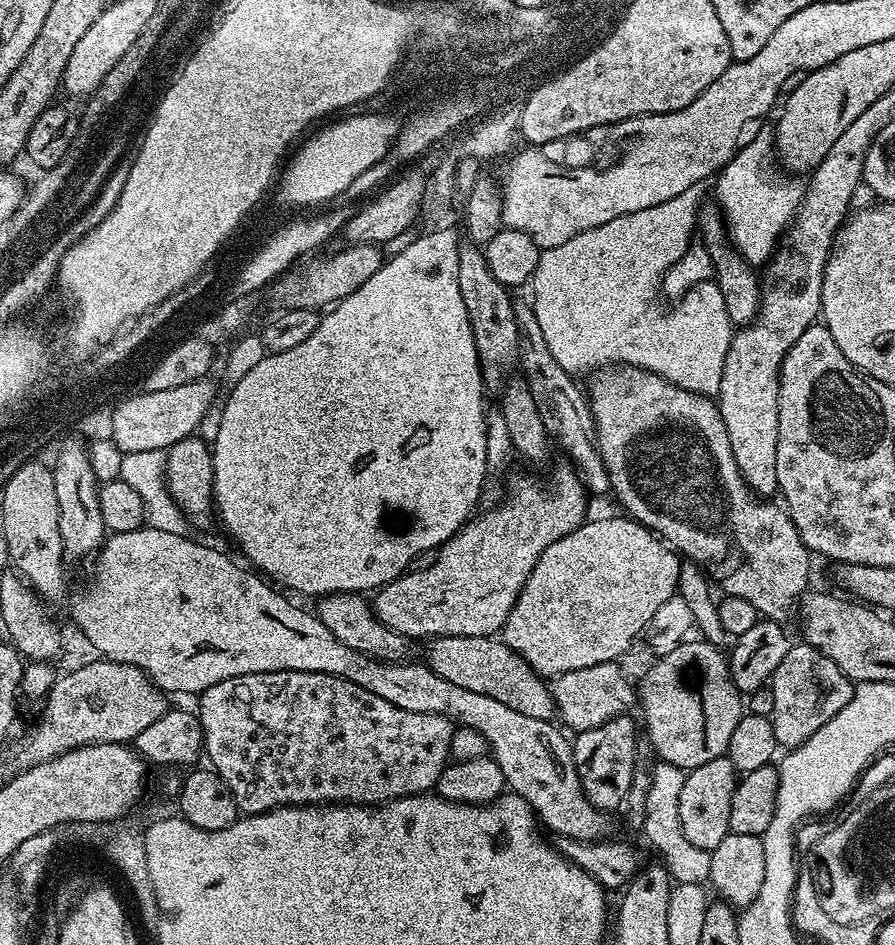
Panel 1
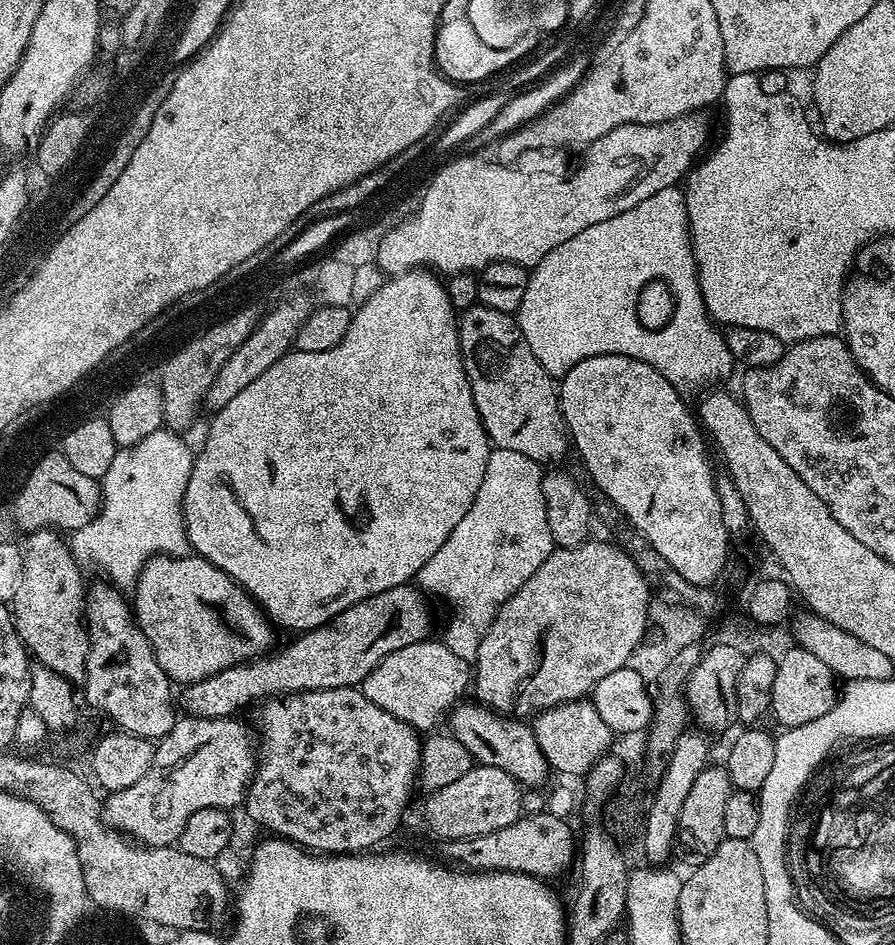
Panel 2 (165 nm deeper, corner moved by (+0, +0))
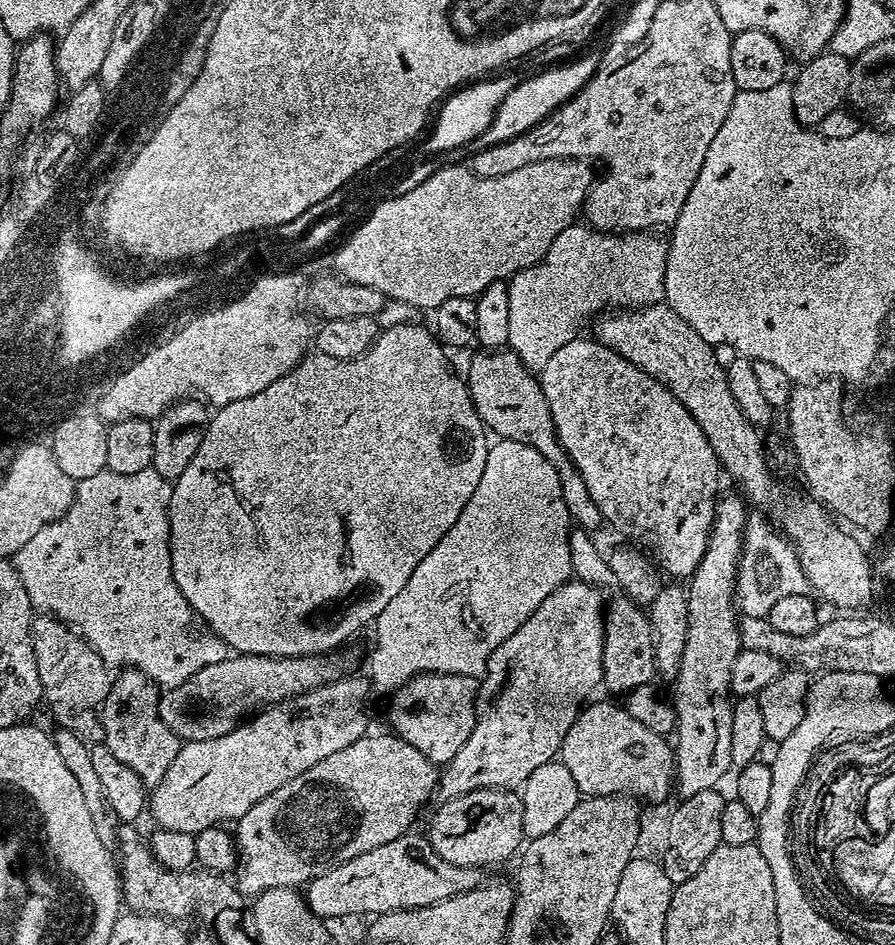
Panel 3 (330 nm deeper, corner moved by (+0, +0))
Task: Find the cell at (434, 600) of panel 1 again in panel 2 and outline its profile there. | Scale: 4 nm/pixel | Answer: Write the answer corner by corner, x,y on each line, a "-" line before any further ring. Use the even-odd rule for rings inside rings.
411,583
394,586
390,590
382,590
382,594
374,594
335,616
330,622
318,626
314,630
297,635
293,644
285,646
281,652
258,656
247,664
235,664
233,668
222,670
210,678
202,678
198,682
187,685
184,692
184,712
198,718
214,718
223,720
235,717
251,700
263,702
274,696
288,696
292,692
306,690
334,690
335,688
355,688
363,685
364,679
386,658
386,654
394,654
394,650
402,650
402,646
410,646
419,640
429,639
432,628
432,612
428,609
429,597
419,587

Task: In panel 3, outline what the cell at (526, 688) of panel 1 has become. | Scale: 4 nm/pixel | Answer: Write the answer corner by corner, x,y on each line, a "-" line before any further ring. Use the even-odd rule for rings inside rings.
600,700
581,708
575,722
566,730
558,757
570,770
578,790
584,796
629,795
656,804
674,792
676,758
674,748
665,737
630,718
627,707

